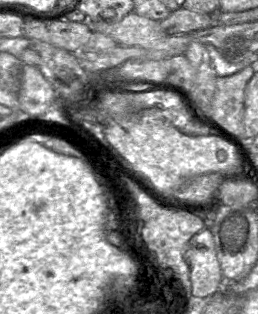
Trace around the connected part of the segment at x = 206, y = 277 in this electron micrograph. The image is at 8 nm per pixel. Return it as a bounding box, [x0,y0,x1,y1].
[185,228,224,298]

